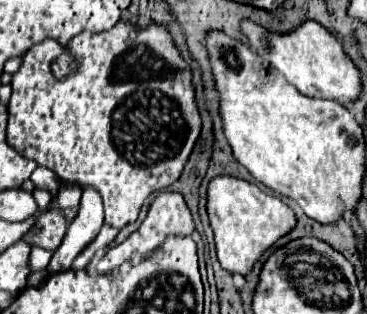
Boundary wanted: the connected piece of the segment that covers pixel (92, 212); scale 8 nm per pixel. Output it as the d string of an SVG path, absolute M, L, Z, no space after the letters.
M85 186L79 206L79 216L71 222L63 244L53 252L47 272L63 272L71 266L75 256L97 236L103 224L103 204L101 194L95 188Z

